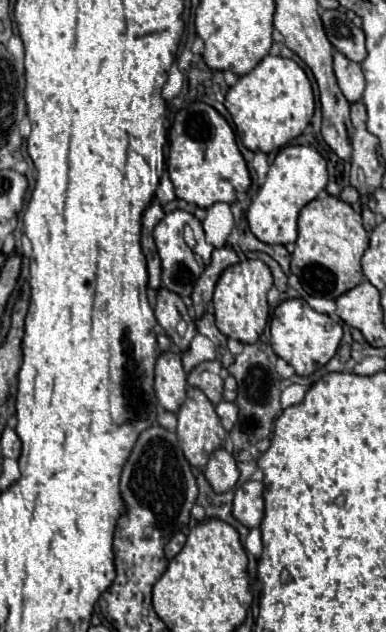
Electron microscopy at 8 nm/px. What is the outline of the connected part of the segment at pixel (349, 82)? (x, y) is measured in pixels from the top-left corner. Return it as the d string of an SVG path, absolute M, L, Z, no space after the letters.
M334 53L334 73L340 91L348 99L348 103L356 103L362 99L364 91L364 79L362 79L362 69L358 63L346 59L344 55Z

